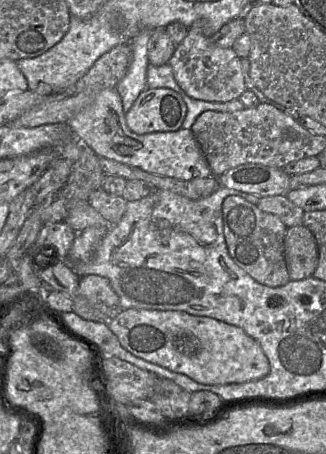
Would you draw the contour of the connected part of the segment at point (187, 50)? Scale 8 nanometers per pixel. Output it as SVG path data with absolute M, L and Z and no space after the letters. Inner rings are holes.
M198 26L188 28L186 37L176 46L168 64L177 84L196 100L225 103L238 100L246 90L241 59L232 48L216 46L210 38L202 34Z

